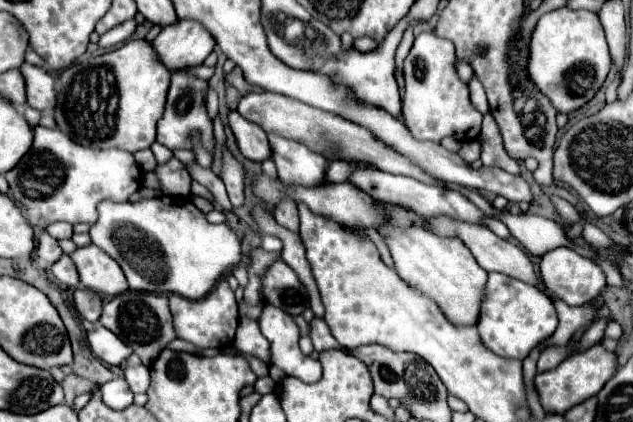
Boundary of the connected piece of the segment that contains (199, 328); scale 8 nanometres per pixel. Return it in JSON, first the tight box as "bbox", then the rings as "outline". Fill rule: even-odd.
{"bbox":[170,278,238,348],"outline":[[[222,278],[218,284],[200,300],[186,300],[178,294],[170,294],[170,310],[174,316],[174,328],[178,338],[190,340],[198,348],[218,348],[232,342],[238,326],[238,304],[234,298],[234,290]],[[232,332],[232,338],[230,338]]]}

